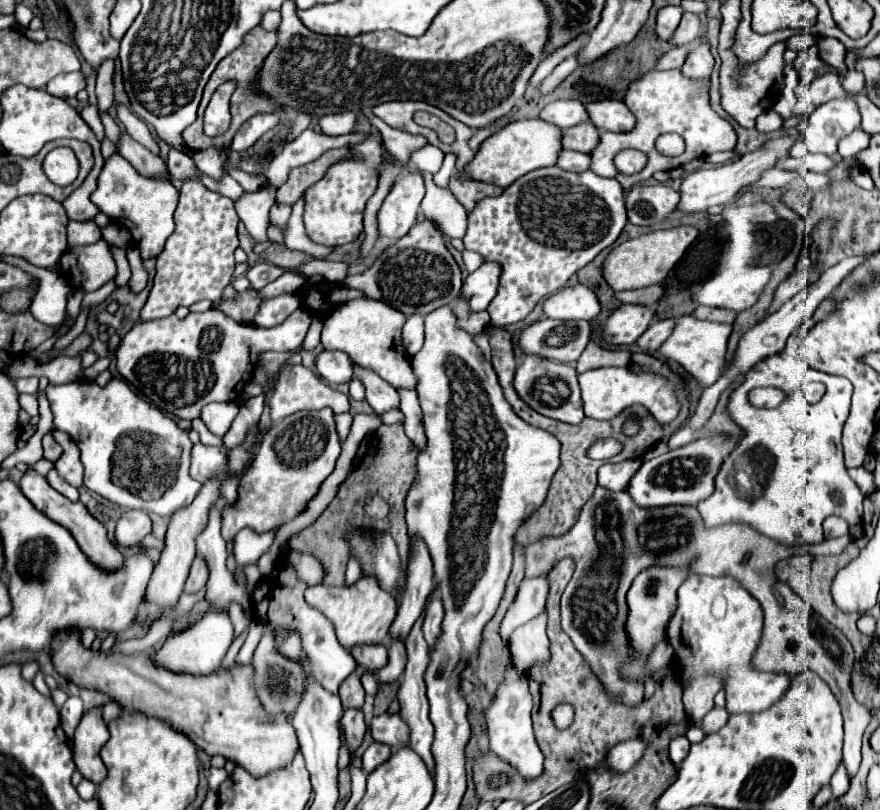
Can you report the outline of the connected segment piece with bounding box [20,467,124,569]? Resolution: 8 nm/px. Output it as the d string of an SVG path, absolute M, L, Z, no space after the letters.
M30 467L30 469L26 471L26 475L20 479L20 489L22 489L24 497L26 497L40 513L44 513L44 515L46 515L48 519L52 519L54 523L66 527L66 529L76 537L76 543L78 543L80 549L88 555L88 559L90 559L92 563L96 563L98 567L104 567L104 569L118 569L118 567L122 565L122 561L124 561L122 553L116 549L116 545L110 543L104 525L102 525L98 519L94 519L94 517L90 515L90 511L86 509L84 503L80 503L80 501L74 503L74 501L66 499L64 495L60 495L58 491L54 491L54 489L48 485L48 481L46 481L42 475L38 475L32 467Z

